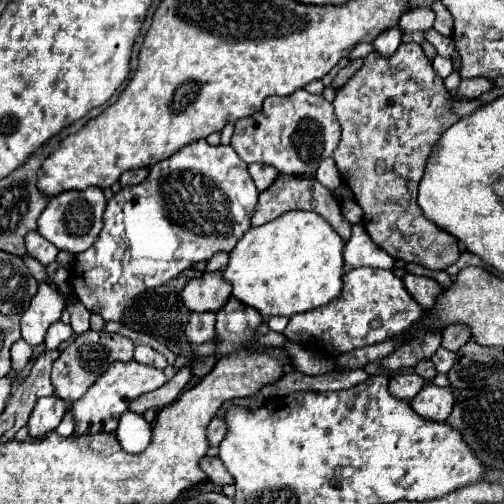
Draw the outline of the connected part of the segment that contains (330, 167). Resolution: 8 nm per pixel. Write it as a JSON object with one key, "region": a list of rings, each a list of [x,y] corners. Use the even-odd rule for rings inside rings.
{"region":[[[333,158],[323,160],[323,162],[319,164],[315,176],[317,176],[317,180],[319,180],[325,188],[329,188],[329,190],[335,190],[335,188],[341,184],[341,174],[339,174]]]}

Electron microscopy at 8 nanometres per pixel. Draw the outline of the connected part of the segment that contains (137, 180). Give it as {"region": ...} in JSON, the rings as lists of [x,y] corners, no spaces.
{"region":[[[137,168],[137,170],[131,170],[127,174],[121,176],[121,186],[137,186],[141,184],[145,178],[149,176],[149,168]]]}

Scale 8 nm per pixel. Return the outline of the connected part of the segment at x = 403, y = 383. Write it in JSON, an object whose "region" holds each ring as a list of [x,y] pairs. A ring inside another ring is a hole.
{"region":[[[411,372],[411,374],[397,374],[397,376],[389,378],[389,392],[391,392],[391,396],[397,396],[399,400],[407,400],[407,402],[423,386],[425,386],[425,380],[421,376],[417,376],[415,372]]]}

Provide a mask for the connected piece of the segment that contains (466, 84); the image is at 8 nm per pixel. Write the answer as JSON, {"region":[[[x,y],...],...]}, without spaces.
{"region":[[[473,78],[473,80],[461,80],[461,84],[459,84],[459,88],[455,92],[457,92],[457,96],[471,100],[471,98],[479,98],[481,94],[485,94],[491,88],[493,88],[493,80]]]}

